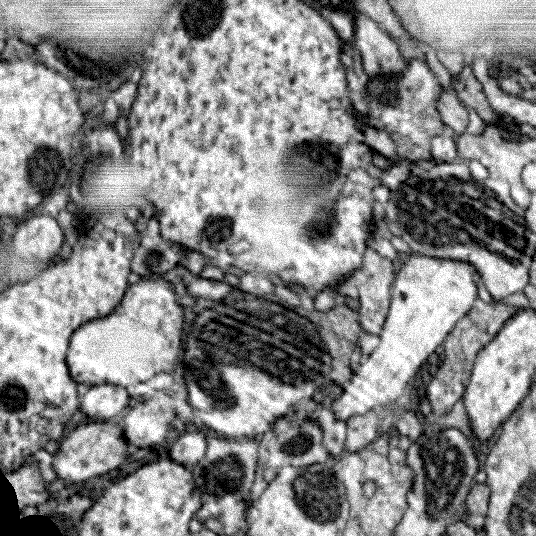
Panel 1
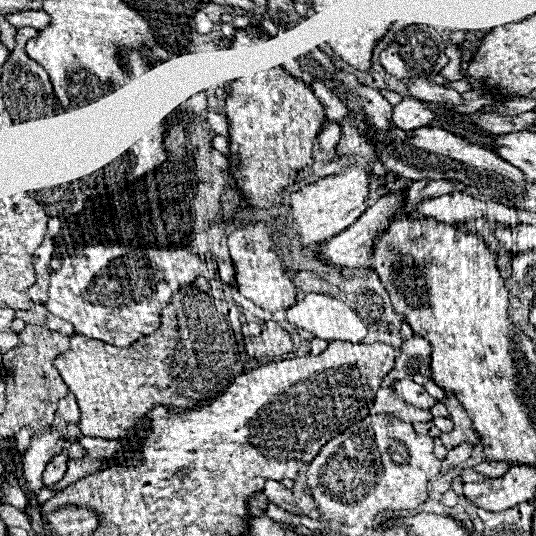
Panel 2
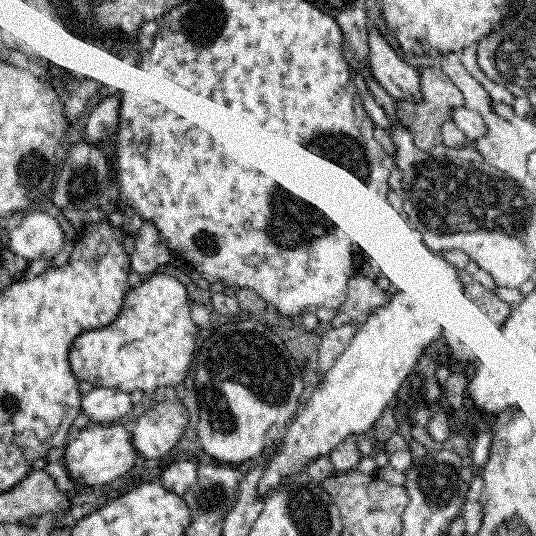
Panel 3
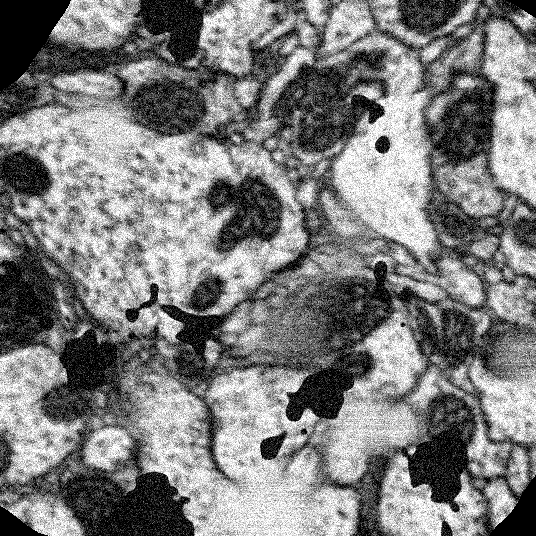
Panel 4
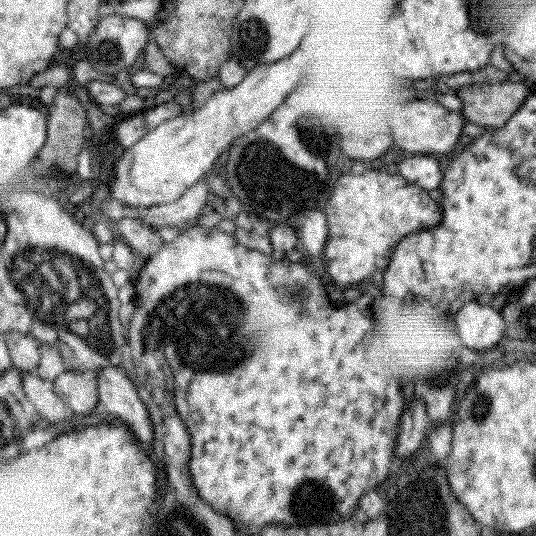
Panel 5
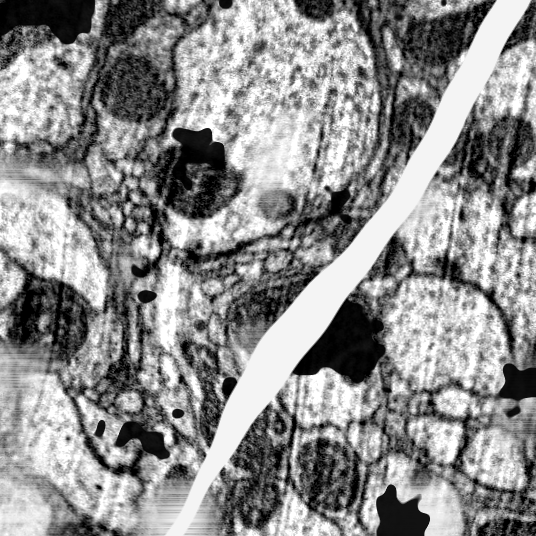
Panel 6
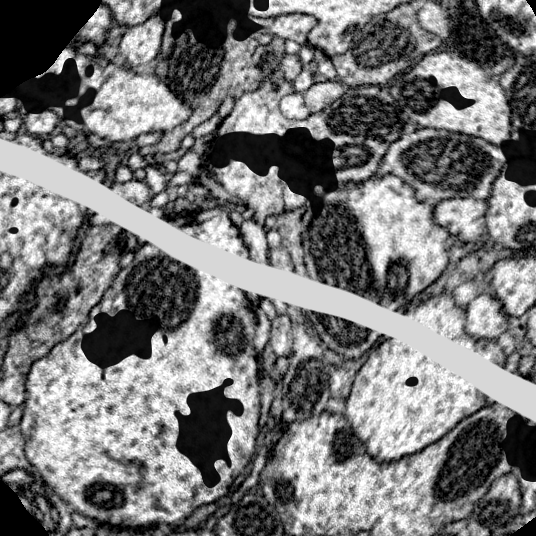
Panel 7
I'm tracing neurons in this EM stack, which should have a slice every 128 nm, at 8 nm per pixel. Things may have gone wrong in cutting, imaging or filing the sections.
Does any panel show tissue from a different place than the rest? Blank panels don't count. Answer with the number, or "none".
2

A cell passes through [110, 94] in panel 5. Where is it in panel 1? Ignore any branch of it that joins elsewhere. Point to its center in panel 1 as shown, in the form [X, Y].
[474, 332]

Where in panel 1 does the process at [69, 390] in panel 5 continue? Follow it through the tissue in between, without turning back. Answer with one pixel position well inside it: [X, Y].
[403, 104]

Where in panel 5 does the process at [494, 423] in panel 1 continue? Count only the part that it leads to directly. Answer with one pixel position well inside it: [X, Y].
[8, 144]

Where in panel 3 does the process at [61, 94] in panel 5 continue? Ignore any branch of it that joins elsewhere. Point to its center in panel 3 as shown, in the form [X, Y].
[455, 387]

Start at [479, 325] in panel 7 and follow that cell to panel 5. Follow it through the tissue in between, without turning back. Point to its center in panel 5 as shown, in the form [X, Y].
[425, 171]

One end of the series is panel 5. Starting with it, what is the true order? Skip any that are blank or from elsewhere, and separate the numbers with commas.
5, 3, 1, 4, 6, 7

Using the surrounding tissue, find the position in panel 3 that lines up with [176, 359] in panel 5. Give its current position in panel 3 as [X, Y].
[369, 138]

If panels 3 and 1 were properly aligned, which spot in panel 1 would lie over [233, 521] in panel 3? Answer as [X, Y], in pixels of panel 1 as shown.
[245, 502]

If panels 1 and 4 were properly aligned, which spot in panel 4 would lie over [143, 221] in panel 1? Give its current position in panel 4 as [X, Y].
[156, 358]

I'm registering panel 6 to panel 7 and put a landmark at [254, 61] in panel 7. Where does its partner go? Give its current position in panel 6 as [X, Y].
[107, 367]

